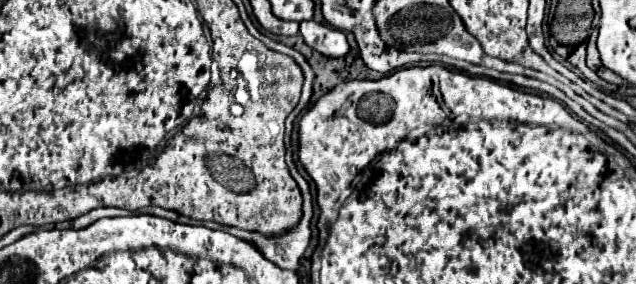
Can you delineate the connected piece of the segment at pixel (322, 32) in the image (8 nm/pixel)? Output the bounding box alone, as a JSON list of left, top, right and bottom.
[300,19,350,57]

